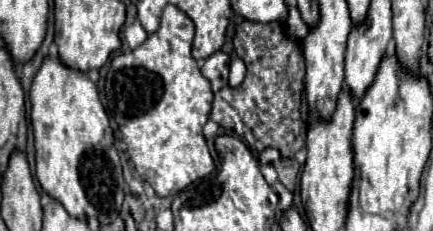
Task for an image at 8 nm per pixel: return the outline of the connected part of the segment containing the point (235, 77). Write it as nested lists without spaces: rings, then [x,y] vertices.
[[[232,55],[232,61],[230,61],[230,85],[232,85],[232,87],[238,87],[238,85],[242,83],[244,75],[246,75],[246,65],[244,65],[244,61],[242,61],[240,57]]]

